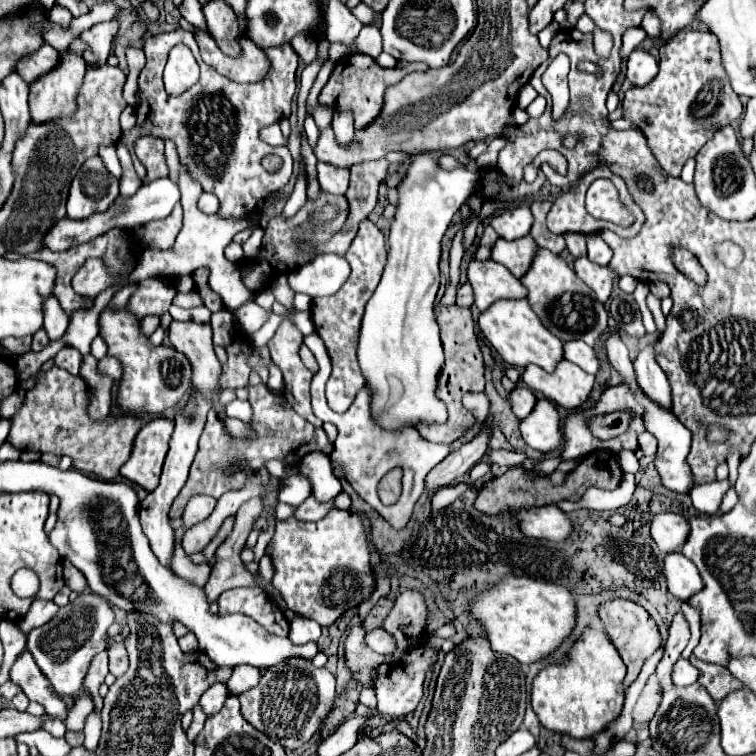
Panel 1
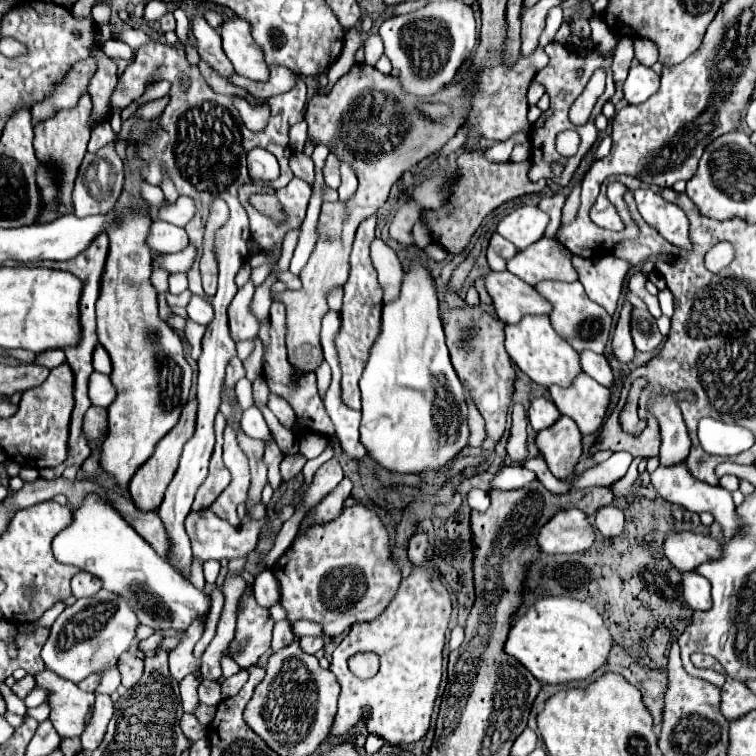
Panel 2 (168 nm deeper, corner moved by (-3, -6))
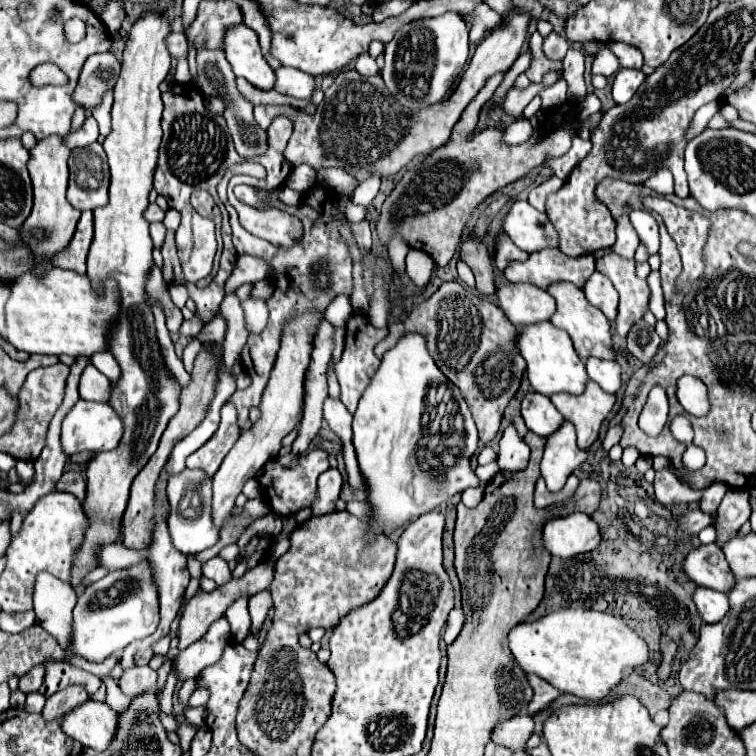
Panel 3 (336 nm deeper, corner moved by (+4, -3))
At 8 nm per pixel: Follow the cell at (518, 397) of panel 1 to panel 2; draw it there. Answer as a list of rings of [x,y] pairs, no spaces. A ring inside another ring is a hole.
[[[533,398],[531,400],[531,406],[529,406],[529,422],[531,422],[531,426],[533,426],[535,432],[545,430],[559,416],[561,416],[561,412],[557,410],[557,406],[551,400],[547,400],[547,398]]]

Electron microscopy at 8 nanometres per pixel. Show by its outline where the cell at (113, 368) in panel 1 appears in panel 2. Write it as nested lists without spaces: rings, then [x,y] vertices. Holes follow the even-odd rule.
[[[93,372],[89,378],[89,398],[95,406],[107,408],[115,400],[115,386],[111,384],[111,378],[101,372]]]

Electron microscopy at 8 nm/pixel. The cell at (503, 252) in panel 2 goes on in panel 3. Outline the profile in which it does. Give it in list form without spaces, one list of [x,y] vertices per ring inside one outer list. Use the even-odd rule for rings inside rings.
[[[498,231],[496,237],[494,237],[494,249],[496,249],[496,253],[494,253],[494,265],[496,265],[498,271],[504,271],[504,267],[506,267],[510,261],[524,261],[524,259],[528,259],[528,253],[520,251],[520,249],[508,239],[508,235],[504,235],[502,231]]]

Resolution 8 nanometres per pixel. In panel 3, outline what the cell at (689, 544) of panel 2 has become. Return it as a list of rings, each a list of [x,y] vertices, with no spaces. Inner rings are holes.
[[[716,543],[700,545],[690,549],[684,557],[682,571],[696,583],[704,587],[714,587],[716,591],[728,591],[734,581],[734,575],[728,567],[728,561],[722,549]]]

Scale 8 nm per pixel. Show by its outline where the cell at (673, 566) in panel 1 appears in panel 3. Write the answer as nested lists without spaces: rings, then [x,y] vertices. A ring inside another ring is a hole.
[[[696,587],[694,589],[694,605],[700,613],[700,617],[706,621],[706,623],[716,623],[720,621],[726,611],[728,611],[728,599],[726,595],[722,595],[720,591],[714,591],[710,587]]]

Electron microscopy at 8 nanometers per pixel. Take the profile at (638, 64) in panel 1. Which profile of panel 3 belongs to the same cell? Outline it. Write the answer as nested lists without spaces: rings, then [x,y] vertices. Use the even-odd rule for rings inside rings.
[[[620,69],[614,75],[612,83],[612,95],[616,103],[628,103],[632,95],[638,91],[638,87],[644,83],[646,75],[640,69]]]

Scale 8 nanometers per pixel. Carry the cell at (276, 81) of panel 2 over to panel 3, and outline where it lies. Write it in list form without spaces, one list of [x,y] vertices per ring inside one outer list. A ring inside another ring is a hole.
[[[278,67],[274,69],[276,83],[274,91],[296,97],[296,99],[310,99],[314,91],[314,77],[308,73],[302,73],[292,67]]]

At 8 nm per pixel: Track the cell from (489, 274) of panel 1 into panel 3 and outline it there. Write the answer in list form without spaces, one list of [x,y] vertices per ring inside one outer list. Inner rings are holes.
[[[498,283],[496,297],[498,307],[510,323],[518,327],[548,321],[556,311],[554,299],[544,289],[530,283]]]

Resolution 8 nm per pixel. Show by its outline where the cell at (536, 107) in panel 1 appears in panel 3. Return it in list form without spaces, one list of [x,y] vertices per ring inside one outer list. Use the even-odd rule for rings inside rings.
[[[560,79],[552,87],[544,87],[540,91],[540,99],[542,99],[542,107],[546,107],[546,109],[558,107],[560,101],[566,99],[566,81]]]

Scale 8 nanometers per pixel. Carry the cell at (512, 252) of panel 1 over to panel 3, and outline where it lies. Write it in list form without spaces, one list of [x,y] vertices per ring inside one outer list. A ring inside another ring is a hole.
[[[546,247],[532,253],[526,261],[512,261],[504,269],[504,277],[510,283],[532,283],[540,289],[546,289],[556,281],[570,281],[582,287],[596,271],[594,263],[592,255],[572,259],[558,251],[558,247]]]

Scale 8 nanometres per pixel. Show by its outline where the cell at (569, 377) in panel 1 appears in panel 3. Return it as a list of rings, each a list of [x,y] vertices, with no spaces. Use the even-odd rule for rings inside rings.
[[[594,381],[586,383],[582,395],[554,393],[550,399],[556,409],[564,415],[564,419],[574,423],[580,449],[588,449],[596,441],[600,425],[616,401],[614,395],[602,391]]]

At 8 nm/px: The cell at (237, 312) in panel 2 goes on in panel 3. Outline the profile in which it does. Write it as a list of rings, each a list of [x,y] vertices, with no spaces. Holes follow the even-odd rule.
[[[218,313],[212,323],[208,323],[208,327],[204,329],[204,339],[212,339],[216,343],[222,343],[224,341],[224,335],[226,335],[226,319]]]

